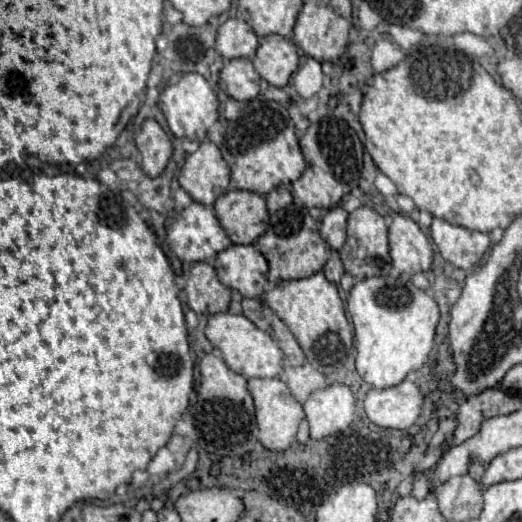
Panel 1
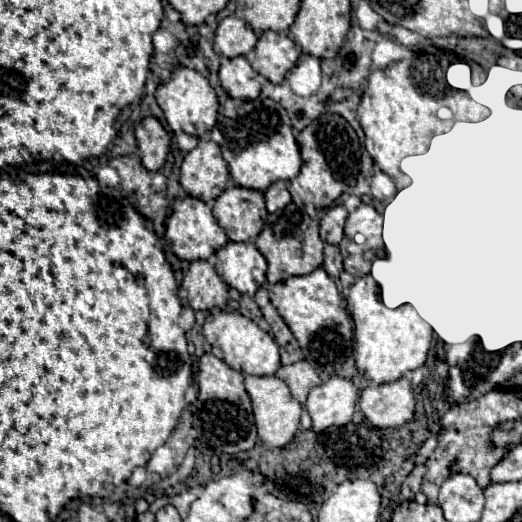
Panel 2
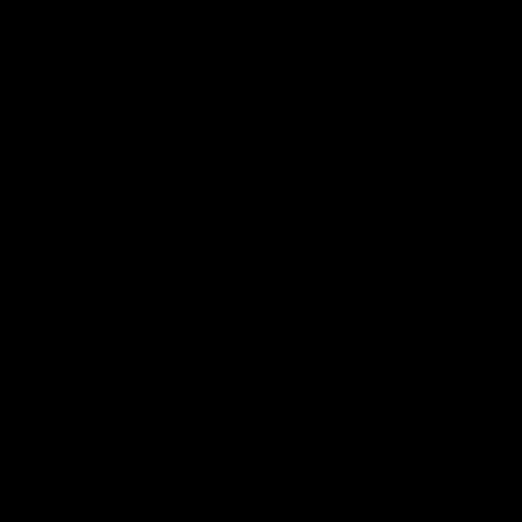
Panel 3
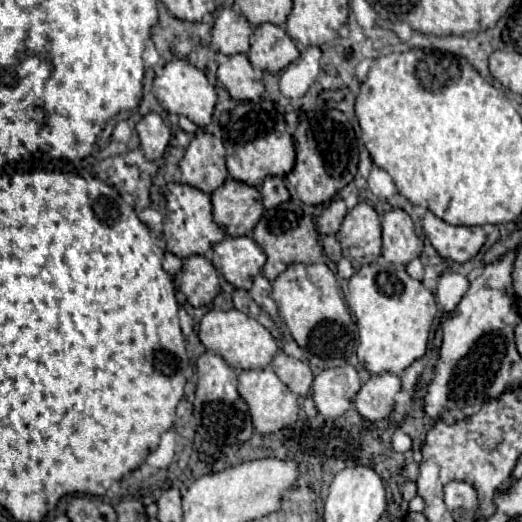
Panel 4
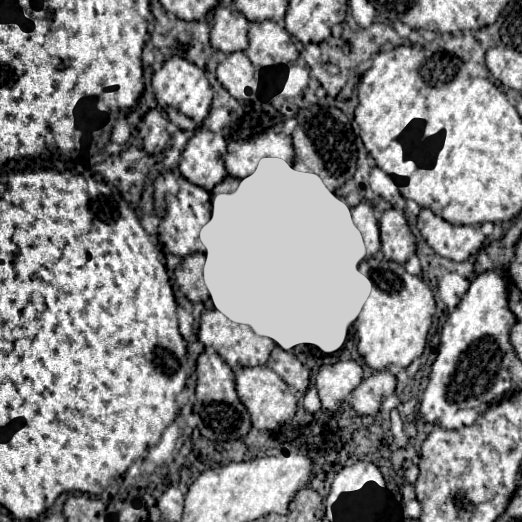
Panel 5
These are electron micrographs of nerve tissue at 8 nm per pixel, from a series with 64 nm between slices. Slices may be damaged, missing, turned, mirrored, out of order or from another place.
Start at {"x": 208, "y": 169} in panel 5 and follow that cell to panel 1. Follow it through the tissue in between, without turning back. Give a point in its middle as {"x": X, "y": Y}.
{"x": 205, "y": 177}

